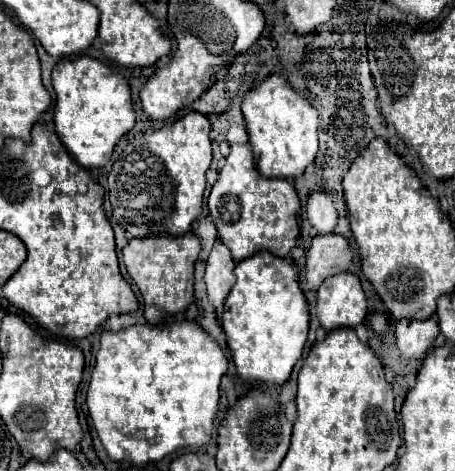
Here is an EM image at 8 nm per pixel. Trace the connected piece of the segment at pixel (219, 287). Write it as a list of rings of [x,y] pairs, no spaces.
[[[217,240],[209,254],[207,272],[205,272],[207,294],[209,294],[209,300],[211,300],[213,308],[217,310],[217,314],[221,314],[223,302],[235,284],[233,270],[235,270],[235,262],[231,256],[231,250]]]

